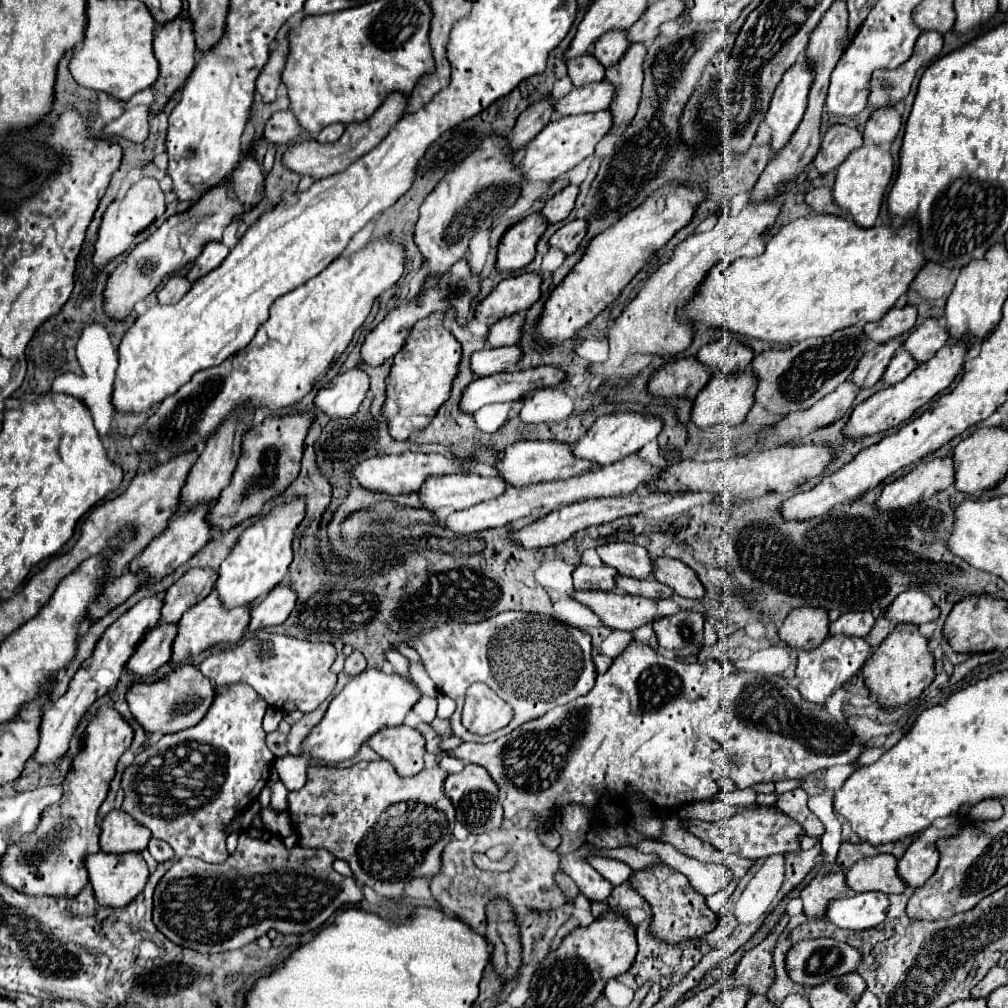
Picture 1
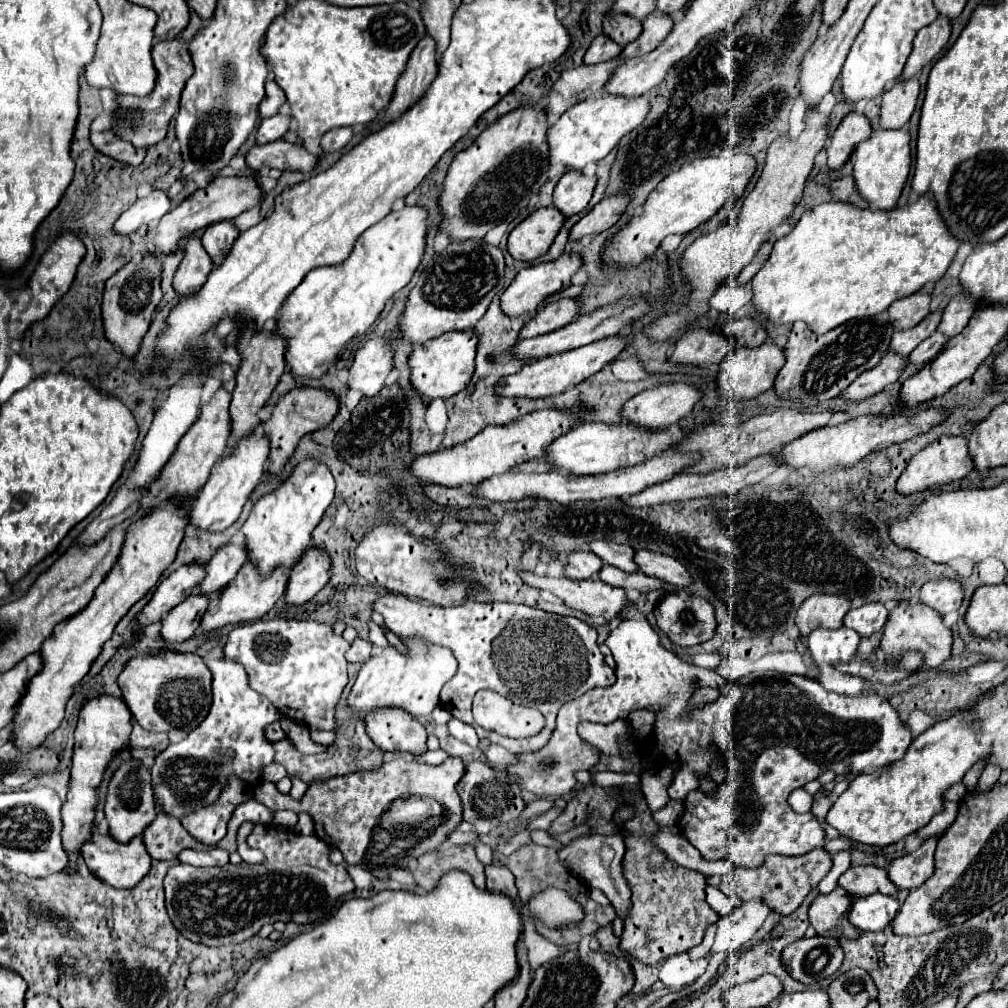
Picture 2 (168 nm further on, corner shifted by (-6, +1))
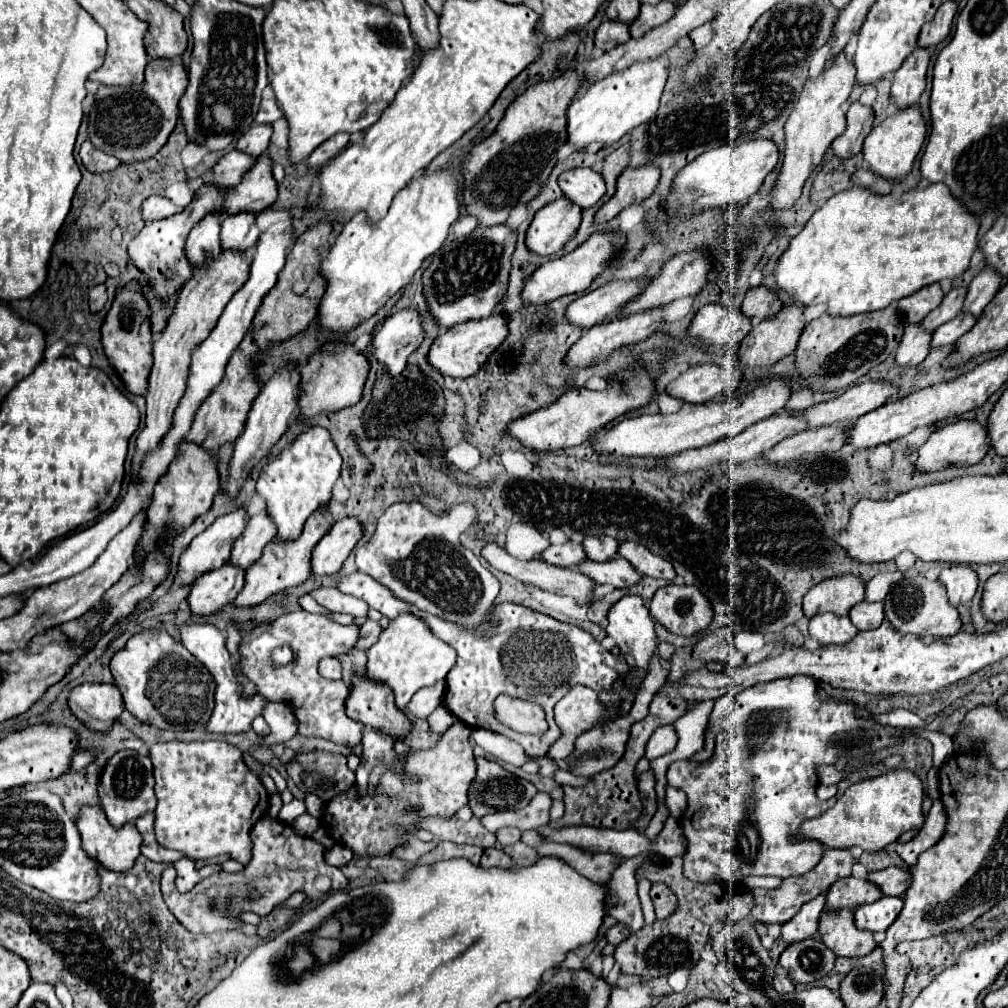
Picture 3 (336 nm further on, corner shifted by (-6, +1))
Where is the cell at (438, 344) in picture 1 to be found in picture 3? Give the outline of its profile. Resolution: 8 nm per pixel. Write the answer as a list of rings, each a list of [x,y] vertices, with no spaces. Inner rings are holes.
[[[494,312],[488,318],[480,318],[472,322],[460,322],[440,332],[440,336],[434,340],[430,348],[428,360],[442,376],[468,378],[484,366],[488,356],[504,342],[506,336],[508,336],[508,316],[504,312]]]

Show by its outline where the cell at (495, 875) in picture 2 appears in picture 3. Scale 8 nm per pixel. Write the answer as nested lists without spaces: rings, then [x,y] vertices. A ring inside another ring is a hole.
[[[492,846],[486,848],[480,860],[480,866],[500,866],[500,868],[512,868],[512,858],[500,848],[500,846]]]

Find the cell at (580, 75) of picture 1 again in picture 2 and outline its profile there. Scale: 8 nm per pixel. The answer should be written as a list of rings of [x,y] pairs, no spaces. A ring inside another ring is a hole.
[[[598,36],[594,38],[594,42],[590,44],[588,52],[584,54],[584,64],[600,64],[600,62],[608,62],[612,58],[616,58],[622,52],[622,46],[618,46],[616,42],[612,42],[608,36]]]

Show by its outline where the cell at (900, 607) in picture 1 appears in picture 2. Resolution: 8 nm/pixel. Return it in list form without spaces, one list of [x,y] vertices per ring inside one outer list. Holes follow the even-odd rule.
[[[954,580],[926,582],[920,588],[920,604],[930,606],[938,614],[946,614],[950,610],[958,610],[962,604],[962,588]]]

